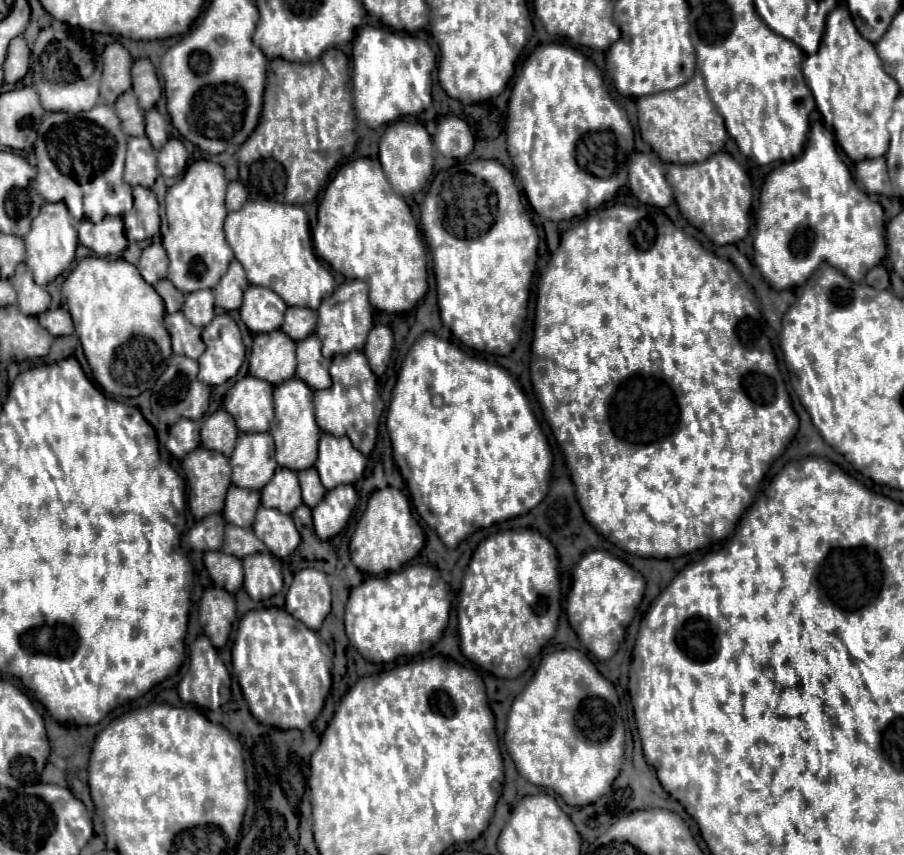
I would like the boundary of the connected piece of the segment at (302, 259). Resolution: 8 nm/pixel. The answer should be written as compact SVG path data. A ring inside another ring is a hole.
M273 200L247 202L241 210L227 214L225 236L235 258L247 272L247 280L275 290L287 306L307 306L317 310L319 302L335 288L331 272L313 252L307 214L301 206L279 204Z

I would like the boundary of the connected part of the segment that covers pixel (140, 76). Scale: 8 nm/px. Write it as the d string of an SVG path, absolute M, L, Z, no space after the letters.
M139 58L133 62L131 76L133 76L133 92L139 100L139 106L143 110L151 110L161 96L161 86L155 74L155 66L147 58Z

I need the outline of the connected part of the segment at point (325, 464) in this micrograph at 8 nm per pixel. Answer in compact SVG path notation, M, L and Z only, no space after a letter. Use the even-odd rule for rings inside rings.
M323 434L319 440L319 450L315 468L327 490L339 484L353 484L363 476L367 458L353 448L347 436Z

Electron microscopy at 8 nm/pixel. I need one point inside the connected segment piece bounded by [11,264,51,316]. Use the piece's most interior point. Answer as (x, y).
(33, 299)

